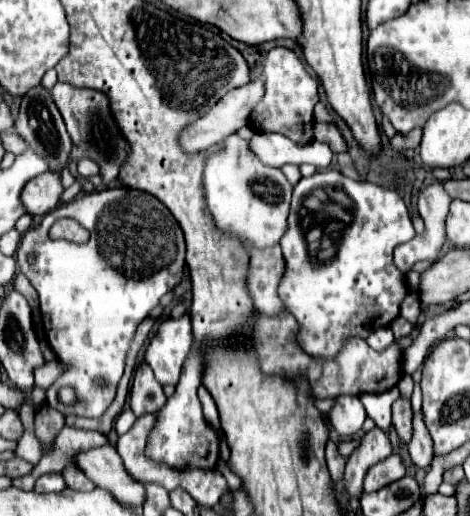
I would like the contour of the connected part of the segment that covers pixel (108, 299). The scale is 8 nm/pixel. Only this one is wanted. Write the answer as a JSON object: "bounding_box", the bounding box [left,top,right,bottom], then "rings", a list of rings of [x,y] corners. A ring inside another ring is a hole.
{"bounding_box":[17,188,185,418],"rings":[[[105,188],[95,190],[87,196],[79,194],[73,202],[61,204],[55,210],[47,212],[37,228],[29,228],[17,250],[19,270],[31,280],[35,290],[39,292],[41,312],[45,316],[45,334],[47,342],[53,348],[57,360],[67,364],[65,372],[55,380],[55,384],[47,390],[47,404],[63,414],[75,414],[85,418],[99,418],[115,398],[117,382],[123,376],[125,356],[131,348],[137,326],[151,314],[153,308],[159,306],[161,298],[173,290],[183,274],[185,266],[185,242],[183,232],[171,212],[151,194],[133,188]],[[57,218],[73,218],[85,230],[89,230],[91,238],[85,244],[73,244],[69,240],[51,240],[49,228]],[[35,254],[35,262],[29,264],[27,256]],[[105,378],[107,386],[97,386],[95,380]],[[61,386],[71,386],[77,392],[77,402],[73,406],[65,406],[57,400],[57,390]]]}

